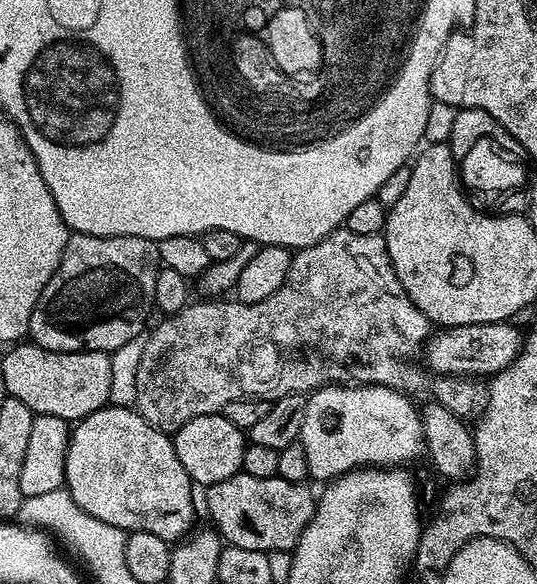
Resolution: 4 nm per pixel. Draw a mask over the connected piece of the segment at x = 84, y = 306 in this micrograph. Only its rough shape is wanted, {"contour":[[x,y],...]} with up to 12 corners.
{"contour":[[73,233],[29,339],[114,352],[147,331],[158,245]]}

